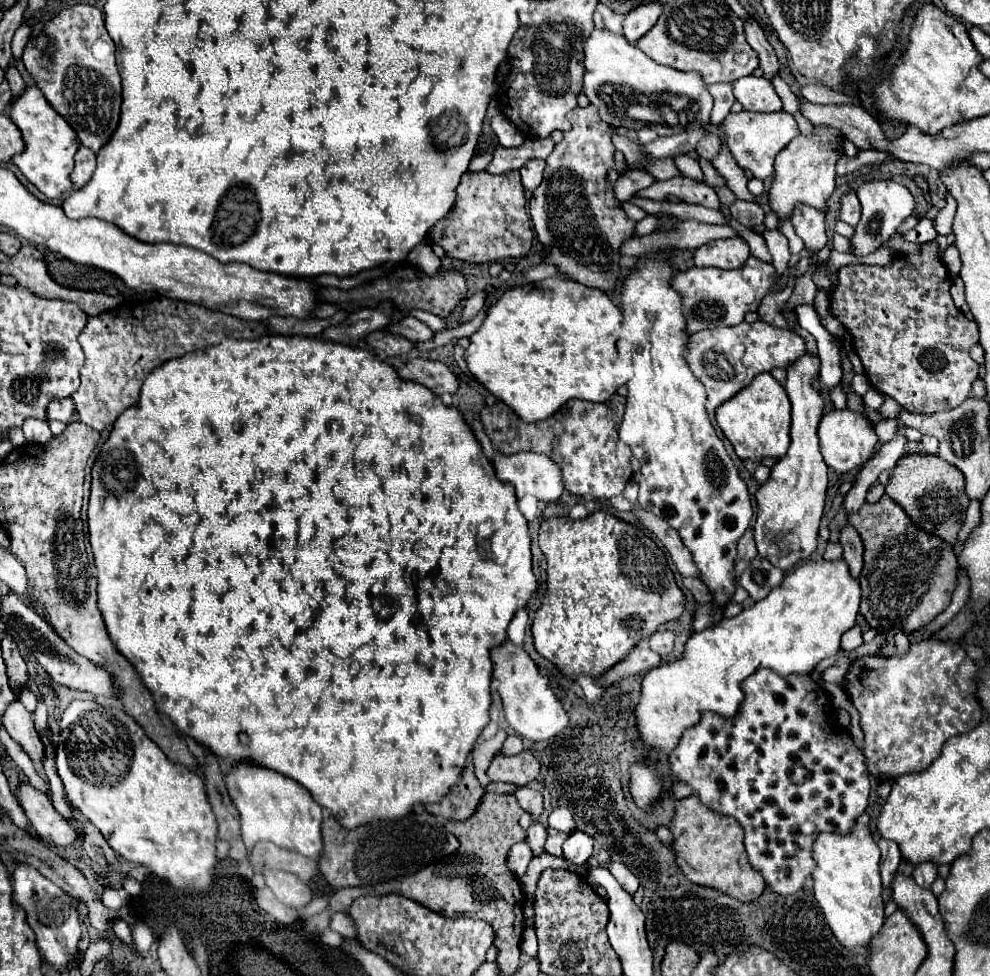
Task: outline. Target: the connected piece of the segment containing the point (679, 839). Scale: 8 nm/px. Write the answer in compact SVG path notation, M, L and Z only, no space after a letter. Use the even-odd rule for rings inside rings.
M688 796L676 802L676 812L668 822L668 830L674 836L672 848L676 852L676 864L692 884L710 886L740 902L754 902L764 892L764 878L760 878L744 858L744 830L740 830L734 818L712 814L696 796Z

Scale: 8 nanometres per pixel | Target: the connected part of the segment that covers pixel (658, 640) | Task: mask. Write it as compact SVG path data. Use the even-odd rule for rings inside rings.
M662 628L662 630L658 630L656 634L650 636L648 644L650 644L650 648L652 648L654 652L658 652L660 656L668 656L668 654L674 650L674 632Z

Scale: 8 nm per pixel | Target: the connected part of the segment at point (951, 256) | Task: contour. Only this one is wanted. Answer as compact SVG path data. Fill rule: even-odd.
M948 246L948 248L946 248L946 252L944 252L944 262L946 262L950 274L952 274L952 276L958 276L958 272L960 272L960 254L958 254L956 246Z

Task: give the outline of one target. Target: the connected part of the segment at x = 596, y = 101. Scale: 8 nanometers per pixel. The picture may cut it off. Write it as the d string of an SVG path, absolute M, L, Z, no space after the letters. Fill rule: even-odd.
M594 28L590 32L590 38L584 42L584 86L582 94L588 96L590 104L598 108L600 118L608 124L614 126L614 118L618 118L618 108L626 92L638 92L650 98L662 96L662 94L676 94L676 96L688 96L696 100L698 104L698 114L692 126L704 126L710 122L710 112L712 112L712 96L708 94L708 88L704 82L700 82L700 76L696 72L680 72L670 66L656 64L652 58L648 58L642 50L634 48L632 44L626 42L624 36L618 36L610 30L598 30Z

